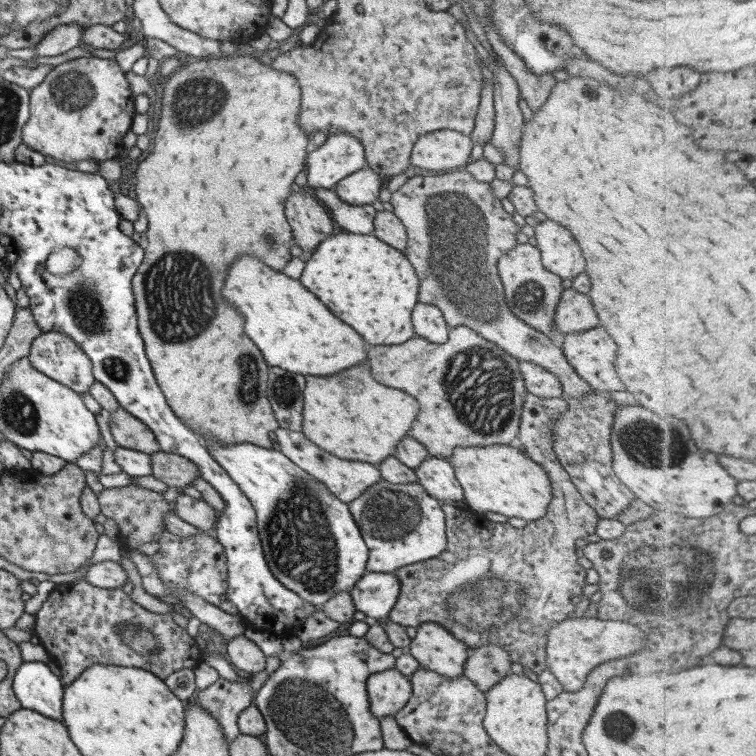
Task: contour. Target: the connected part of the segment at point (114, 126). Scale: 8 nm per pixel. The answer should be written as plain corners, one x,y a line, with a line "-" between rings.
88,56
68,60
52,67
43,81
29,89
27,94
29,96
28,117
21,127
21,143
27,148
65,163
79,162
87,158
95,158
103,162
119,154
122,147
121,139
130,129
135,110
125,73
120,70
115,59

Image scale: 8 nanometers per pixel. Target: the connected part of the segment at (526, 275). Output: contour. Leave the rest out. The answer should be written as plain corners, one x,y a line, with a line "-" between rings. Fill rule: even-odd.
517,243
497,259
496,268
508,309
525,324
548,336
554,333
553,315
563,286
562,279
557,274
545,270
539,253
537,247
529,243

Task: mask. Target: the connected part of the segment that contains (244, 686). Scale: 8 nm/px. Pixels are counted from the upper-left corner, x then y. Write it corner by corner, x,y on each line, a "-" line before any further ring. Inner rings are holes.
249,676
241,682
229,682
221,677
205,690
197,691
191,702
209,712
221,726
225,742
230,743
240,732
237,717
247,706
254,704
254,692
251,692

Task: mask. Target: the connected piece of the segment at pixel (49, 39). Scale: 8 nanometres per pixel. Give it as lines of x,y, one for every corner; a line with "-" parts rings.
79,24
55,26
32,46
37,56
57,56
81,43
83,28

